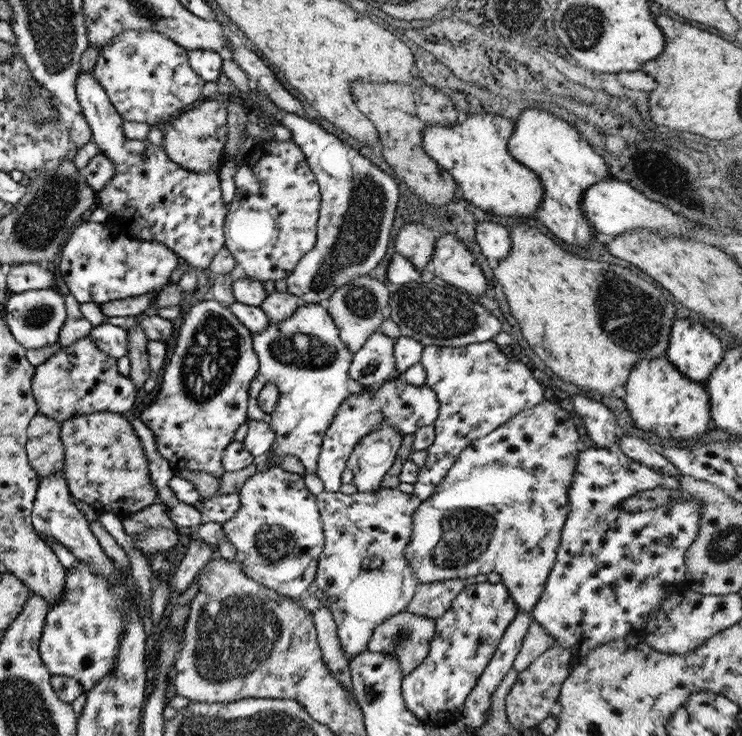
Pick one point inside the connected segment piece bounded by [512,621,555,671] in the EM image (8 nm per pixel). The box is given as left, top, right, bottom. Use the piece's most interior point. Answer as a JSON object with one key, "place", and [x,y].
{"place":[535,641]}

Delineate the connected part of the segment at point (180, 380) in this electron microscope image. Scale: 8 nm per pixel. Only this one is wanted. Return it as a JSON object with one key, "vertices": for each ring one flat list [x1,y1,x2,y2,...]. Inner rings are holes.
{"vertices":[[215,300,200,301,195,305,187,306,184,308,184,312,177,323,175,333,177,333,177,339,173,346,173,352,167,359,165,366,162,368,163,374,161,374,161,384,159,384,159,390,155,394,155,400,147,404,141,410,138,420,149,428,149,431,153,433,155,439,155,446,159,456,163,457,163,460,169,463,169,466,173,471,177,471,181,468,187,468,187,470,197,470,197,472,207,472,215,478,219,478,224,470,221,466,221,455,223,449,233,441,233,435,235,431,242,424,246,423,246,406,248,403,248,390,251,384,251,380,255,378,258,370,258,358,252,349,252,333,247,330,238,320,237,317,227,308,223,307,220,303]]}

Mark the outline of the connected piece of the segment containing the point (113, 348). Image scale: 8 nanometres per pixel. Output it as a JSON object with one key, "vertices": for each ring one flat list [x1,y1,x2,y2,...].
{"vertices":[[99,320,95,326,91,326,88,334,101,353,115,359,128,354,127,335,123,328,103,320]]}

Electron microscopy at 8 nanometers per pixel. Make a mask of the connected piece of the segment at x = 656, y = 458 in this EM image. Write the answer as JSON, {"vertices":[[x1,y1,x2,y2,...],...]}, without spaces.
{"vertices":[[618,436,616,438,617,450,621,451,627,458,660,470,663,474,671,475,677,480,680,476,678,470,660,453,656,447,634,436]]}

